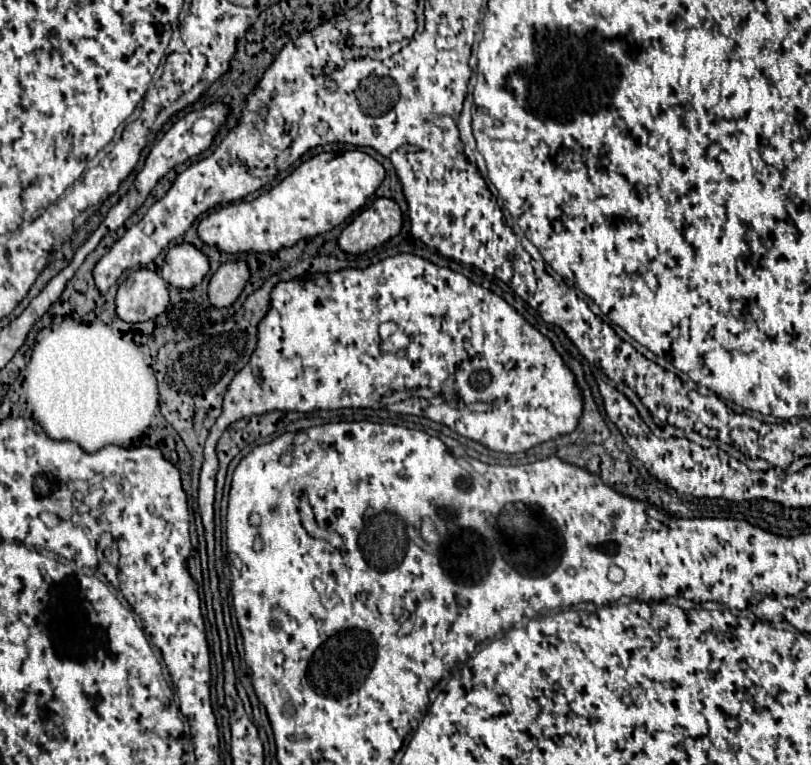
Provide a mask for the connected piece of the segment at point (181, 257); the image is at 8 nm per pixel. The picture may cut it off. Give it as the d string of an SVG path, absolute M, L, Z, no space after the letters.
M182 242L166 252L166 260L160 274L170 286L192 288L202 282L208 270L210 270L208 256L194 244Z

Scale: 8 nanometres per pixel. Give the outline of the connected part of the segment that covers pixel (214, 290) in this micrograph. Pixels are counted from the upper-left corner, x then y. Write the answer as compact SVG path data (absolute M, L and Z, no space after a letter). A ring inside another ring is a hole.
M244 260L222 264L210 278L210 286L208 286L210 302L218 308L226 308L234 304L242 288L246 286L248 278L250 278L250 268Z

